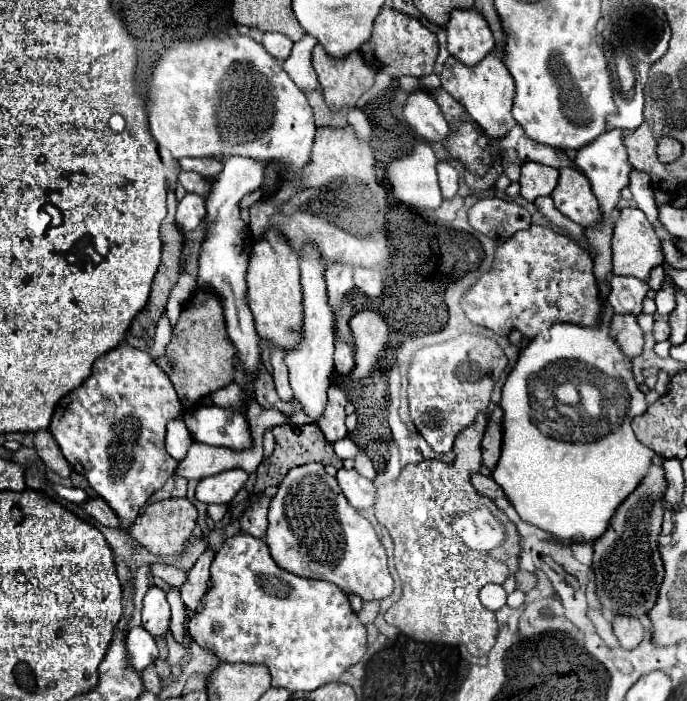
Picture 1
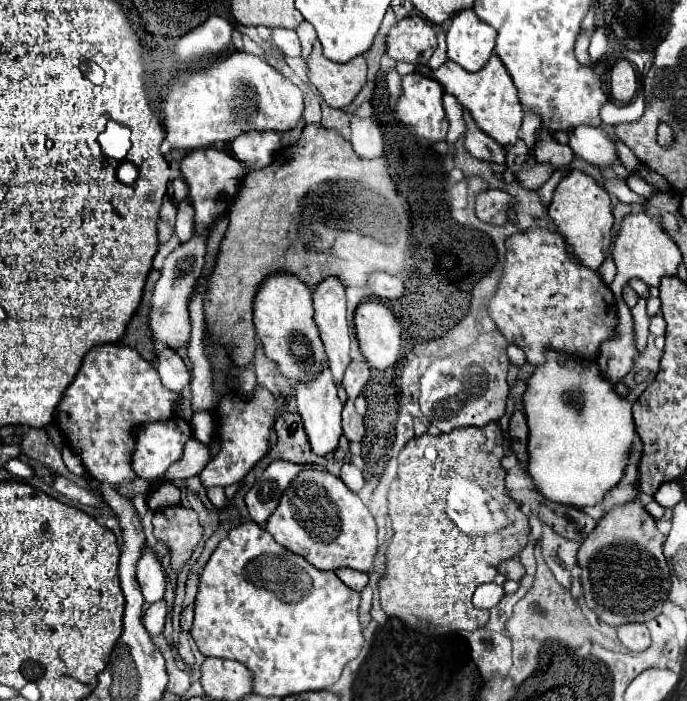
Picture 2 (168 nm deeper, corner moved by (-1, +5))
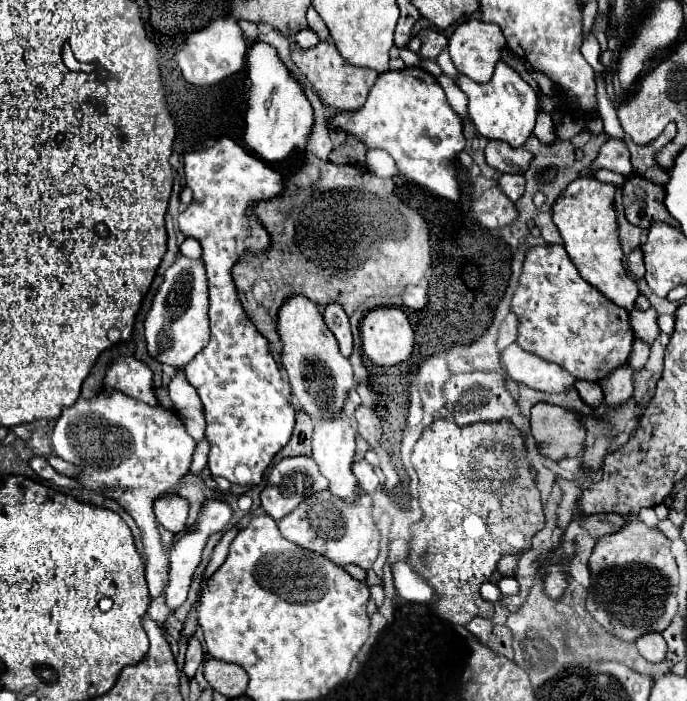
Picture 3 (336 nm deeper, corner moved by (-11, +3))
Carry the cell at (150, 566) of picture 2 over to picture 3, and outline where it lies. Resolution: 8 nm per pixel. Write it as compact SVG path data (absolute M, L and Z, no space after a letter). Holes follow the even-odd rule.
M101 392L89 400L79 398L73 406L67 406L61 412L61 416L55 422L55 428L51 432L51 448L53 448L55 456L79 466L79 474L75 476L75 480L83 488L89 488L93 492L99 492L99 494L119 502L119 506L123 506L125 512L129 512L129 516L137 522L137 526L143 532L143 544L145 544L145 554L147 554L145 562L147 562L149 592L151 592L151 597L159 598L167 584L169 562L167 562L167 552L161 548L157 522L155 522L155 514L153 514L153 502L161 494L169 492L173 486L179 484L179 480L189 472L191 456L195 452L195 440L187 434L181 420L177 418L177 414L171 410L165 410L161 406L149 406L145 402L139 402L131 396L125 396L123 392L113 392L109 396L105 396L105 392Z

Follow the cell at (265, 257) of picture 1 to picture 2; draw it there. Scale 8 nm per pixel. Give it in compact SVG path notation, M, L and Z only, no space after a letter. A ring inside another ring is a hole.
M289 272L269 274L261 282L253 300L253 324L265 354L279 364L279 370L289 378L291 384L311 380L317 376L317 372L321 372L321 364L327 360L313 314L311 288Z

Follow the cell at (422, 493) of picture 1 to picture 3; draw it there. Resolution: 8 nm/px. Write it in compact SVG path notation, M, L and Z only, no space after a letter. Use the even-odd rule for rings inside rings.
M439 418L423 430L413 448L411 462L419 474L419 502L423 508L423 520L413 524L411 566L437 590L437 612L445 620L465 626L475 616L491 618L495 608L489 600L481 598L479 586L491 578L501 556L527 550L533 534L545 526L541 492L527 460L523 434L507 420L457 426L453 418ZM415 536L419 536L421 542L415 543Z

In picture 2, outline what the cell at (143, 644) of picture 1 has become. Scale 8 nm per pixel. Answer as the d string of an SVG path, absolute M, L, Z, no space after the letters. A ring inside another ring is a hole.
M155 602L151 604L145 614L143 614L143 624L145 624L145 630L149 632L149 636L157 636L163 632L163 624L165 624L165 616L167 616L167 606L165 602Z

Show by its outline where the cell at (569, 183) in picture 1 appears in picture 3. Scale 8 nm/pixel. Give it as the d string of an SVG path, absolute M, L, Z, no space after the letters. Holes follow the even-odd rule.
M577 178L555 202L553 220L563 236L565 250L571 256L581 278L597 288L603 296L607 296L613 304L629 312L639 296L639 288L635 280L627 276L627 270L621 262L623 252L617 238L617 216L613 210L615 190L617 186L597 182L595 178Z

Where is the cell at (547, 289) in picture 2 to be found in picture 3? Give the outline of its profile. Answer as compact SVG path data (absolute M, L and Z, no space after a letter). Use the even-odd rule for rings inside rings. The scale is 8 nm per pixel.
M535 246L527 252L519 288L511 310L519 316L517 344L553 364L565 368L575 380L599 382L629 360L633 330L627 310L609 302L587 284L563 246Z

